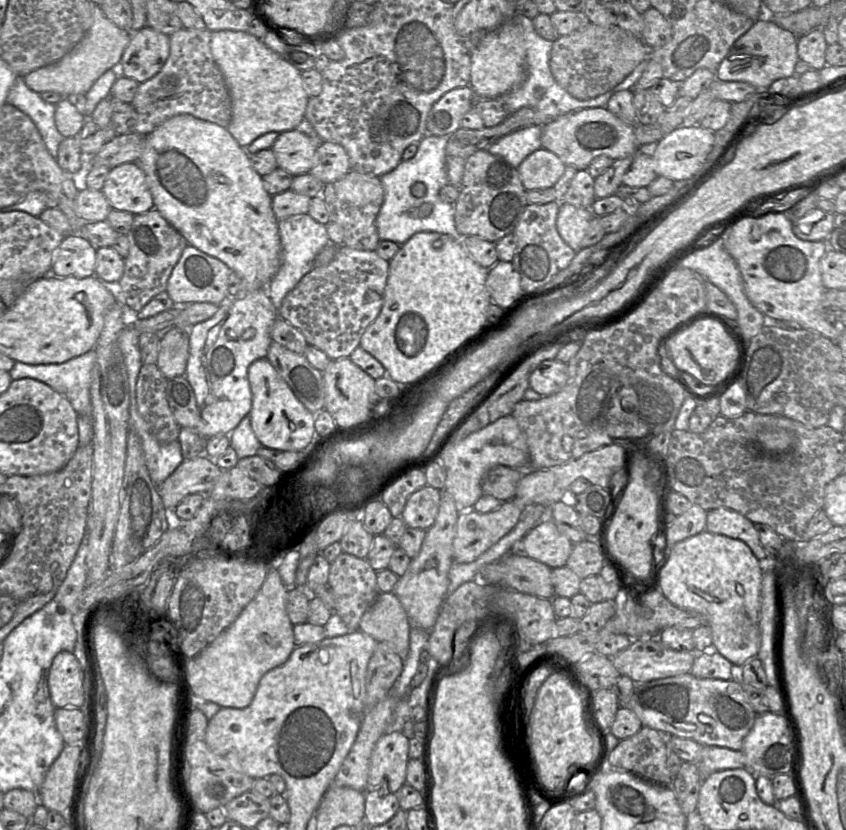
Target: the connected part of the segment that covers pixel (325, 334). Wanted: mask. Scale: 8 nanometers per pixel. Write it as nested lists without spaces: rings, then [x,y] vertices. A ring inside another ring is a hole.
[[[337,246],[335,257],[328,265],[314,267],[287,294],[278,309],[278,315],[297,328],[306,338],[308,345],[322,350],[331,360],[349,357],[360,345],[365,329],[381,311],[389,275],[389,264],[389,261],[381,258],[376,251]]]

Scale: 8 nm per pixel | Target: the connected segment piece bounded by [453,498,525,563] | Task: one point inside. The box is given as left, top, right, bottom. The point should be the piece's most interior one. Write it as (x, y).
(476, 532)

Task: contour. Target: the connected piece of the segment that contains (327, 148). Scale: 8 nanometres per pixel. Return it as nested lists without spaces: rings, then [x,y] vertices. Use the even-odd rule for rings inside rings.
[[[321,142],[315,153],[315,163],[309,173],[324,185],[332,183],[351,170],[346,150],[334,142]]]

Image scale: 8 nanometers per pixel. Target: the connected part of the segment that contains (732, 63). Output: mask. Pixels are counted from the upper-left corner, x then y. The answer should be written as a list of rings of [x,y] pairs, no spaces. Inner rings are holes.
[[[761,15],[761,18],[734,42],[716,68],[715,78],[726,82],[745,82],[757,90],[767,90],[774,81],[795,74],[794,68],[799,61],[797,41],[798,38],[793,33],[778,26],[770,15]]]

